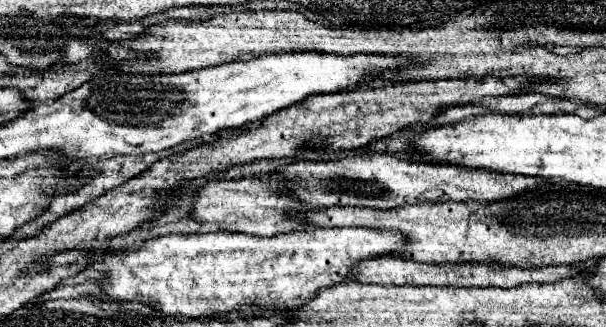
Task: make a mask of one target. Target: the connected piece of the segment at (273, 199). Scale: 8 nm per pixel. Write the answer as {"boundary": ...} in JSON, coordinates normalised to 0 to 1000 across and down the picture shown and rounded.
{"boundary":[[[401,541],[391,554],[342,554],[335,572],[328,572],[312,670],[325,682],[358,682],[365,706],[444,725],[457,713],[480,713],[487,700],[500,700],[493,676],[470,664],[474,639],[503,639],[503,627],[477,609],[474,578],[464,560],[454,560],[454,547],[431,554],[424,541]]]}

